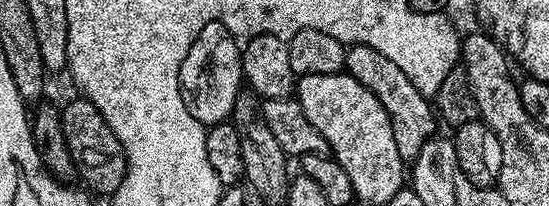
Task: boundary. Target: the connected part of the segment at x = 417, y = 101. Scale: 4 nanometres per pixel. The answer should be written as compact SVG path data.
M359 43L350 46L345 53L345 71L354 75L364 87L371 89L375 97L387 109L387 117L391 117L391 129L395 133L395 146L399 148L399 157L406 161L412 161L419 157L419 149L428 139L434 138L433 119L435 120L435 107L432 102L399 69L397 60L389 55L379 53L377 47L370 47L368 43Z

